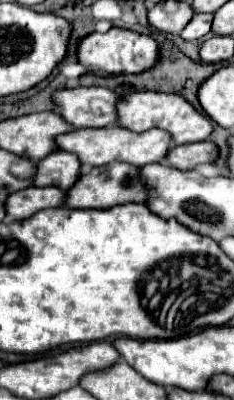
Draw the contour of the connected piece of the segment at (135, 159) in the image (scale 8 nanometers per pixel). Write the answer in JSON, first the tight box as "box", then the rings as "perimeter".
{"box":[56,125,170,167],"perimeter":[[[112,125],[112,127],[102,127],[102,129],[82,129],[82,131],[76,129],[76,131],[70,131],[70,133],[62,133],[62,135],[56,137],[56,145],[62,151],[78,155],[78,161],[82,165],[98,167],[98,165],[106,165],[106,163],[112,163],[112,161],[122,161],[122,163],[130,163],[134,167],[142,167],[142,165],[158,163],[158,161],[164,159],[164,155],[170,149],[170,135],[162,129],[132,133],[128,129]]]}

